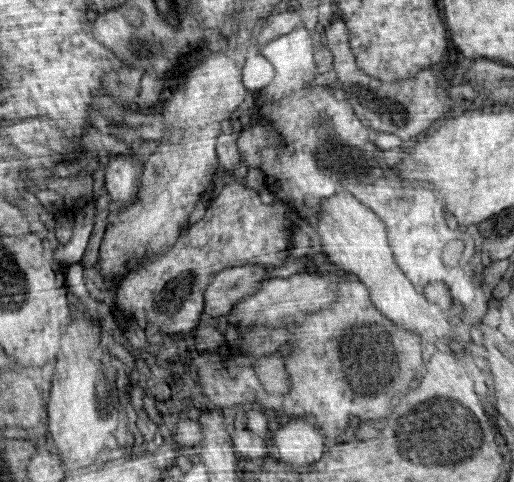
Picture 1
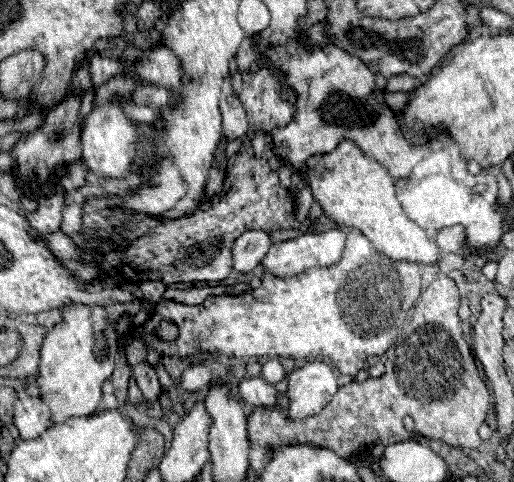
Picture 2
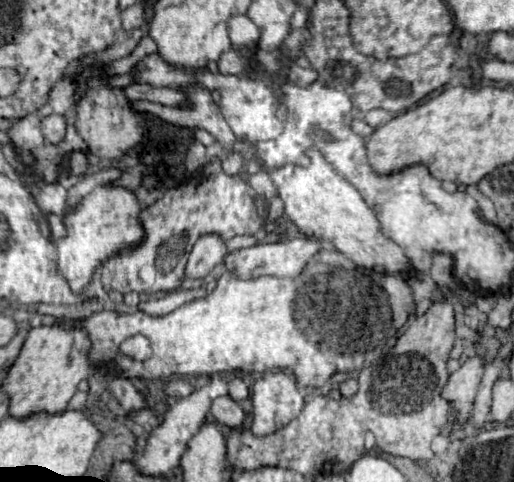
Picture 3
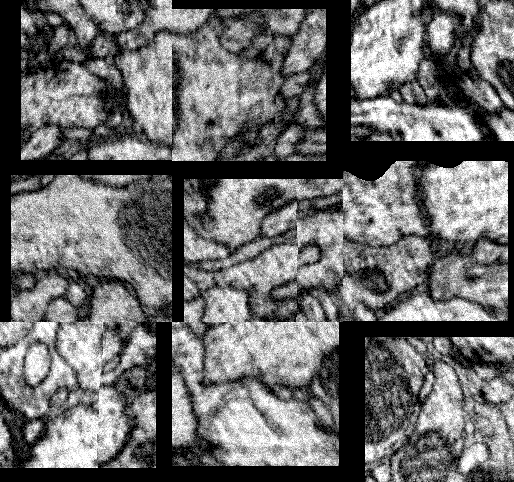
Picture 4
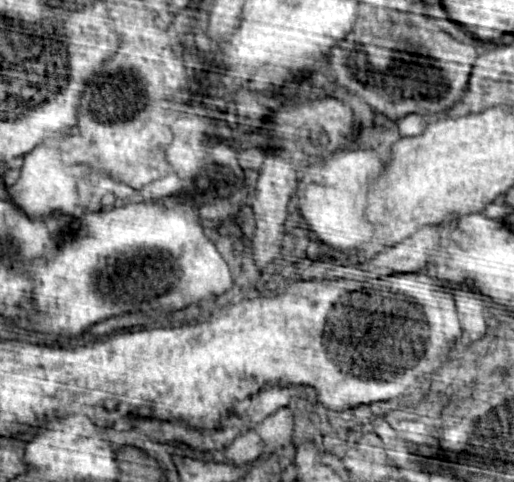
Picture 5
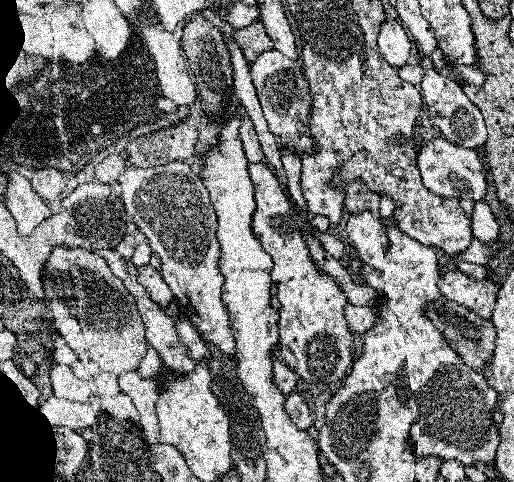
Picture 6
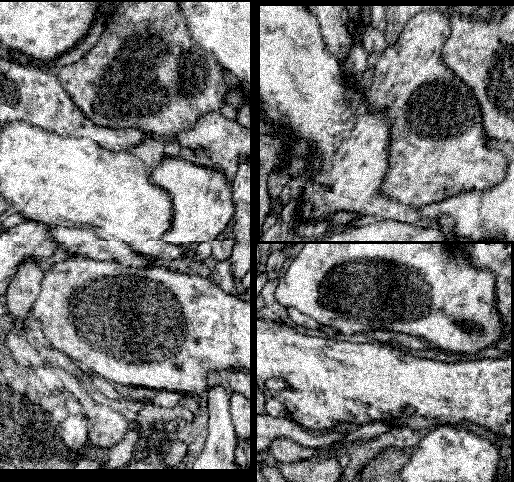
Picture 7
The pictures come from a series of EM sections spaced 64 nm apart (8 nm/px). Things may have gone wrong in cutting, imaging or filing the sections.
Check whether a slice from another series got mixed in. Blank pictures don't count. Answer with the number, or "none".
6

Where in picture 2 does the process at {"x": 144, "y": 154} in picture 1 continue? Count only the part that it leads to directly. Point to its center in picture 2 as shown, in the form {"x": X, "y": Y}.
{"x": 144, "y": 94}

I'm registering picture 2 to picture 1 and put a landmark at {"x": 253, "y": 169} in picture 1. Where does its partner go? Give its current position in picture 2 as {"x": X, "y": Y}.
{"x": 260, "y": 131}

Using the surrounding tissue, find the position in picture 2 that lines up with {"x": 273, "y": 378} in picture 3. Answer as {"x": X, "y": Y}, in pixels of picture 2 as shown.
{"x": 310, "y": 368}

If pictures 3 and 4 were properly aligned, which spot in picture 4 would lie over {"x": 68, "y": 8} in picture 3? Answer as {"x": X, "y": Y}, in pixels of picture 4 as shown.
{"x": 210, "y": 114}

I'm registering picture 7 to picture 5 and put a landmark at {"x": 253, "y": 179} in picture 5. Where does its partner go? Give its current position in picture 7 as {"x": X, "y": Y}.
{"x": 274, "y": 197}

